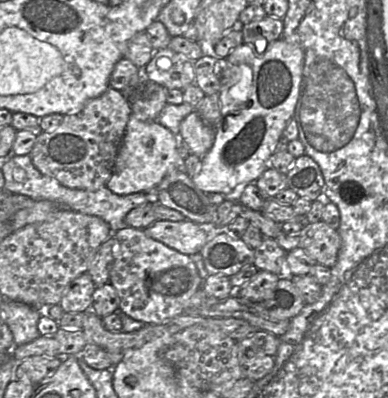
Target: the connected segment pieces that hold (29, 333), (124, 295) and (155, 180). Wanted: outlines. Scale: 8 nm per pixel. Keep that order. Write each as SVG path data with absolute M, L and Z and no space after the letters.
M2 296L1 311L2 321L13 334L14 346L30 343L41 336L38 330L41 315L37 308Z
M126 226L114 232L113 236L114 262L109 283L117 291L119 310L146 325L162 324L183 314L204 281L190 256L148 237L144 229Z
M131 113L113 173L105 186L118 195L148 191L156 188L168 173L176 169L182 169L177 151L177 136L157 121L142 121Z

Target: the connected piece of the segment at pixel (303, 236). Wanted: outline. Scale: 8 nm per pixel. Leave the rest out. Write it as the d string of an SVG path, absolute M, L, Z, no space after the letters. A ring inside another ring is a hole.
M319 221L306 223L299 233L300 245L318 264L333 267L337 262L341 248L341 236L338 230Z

